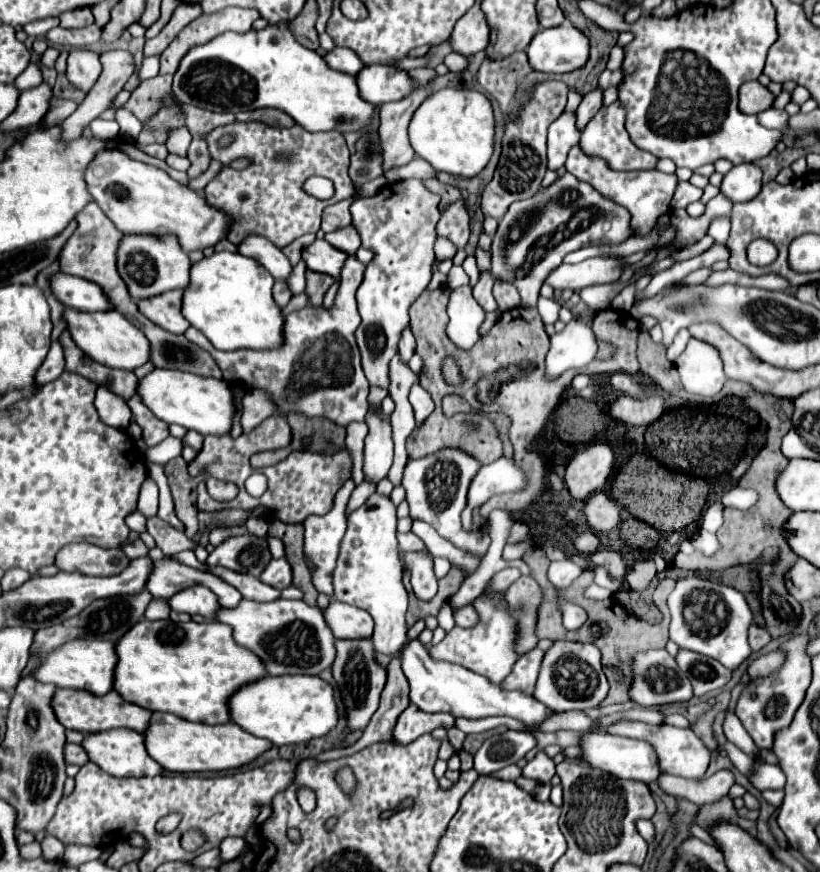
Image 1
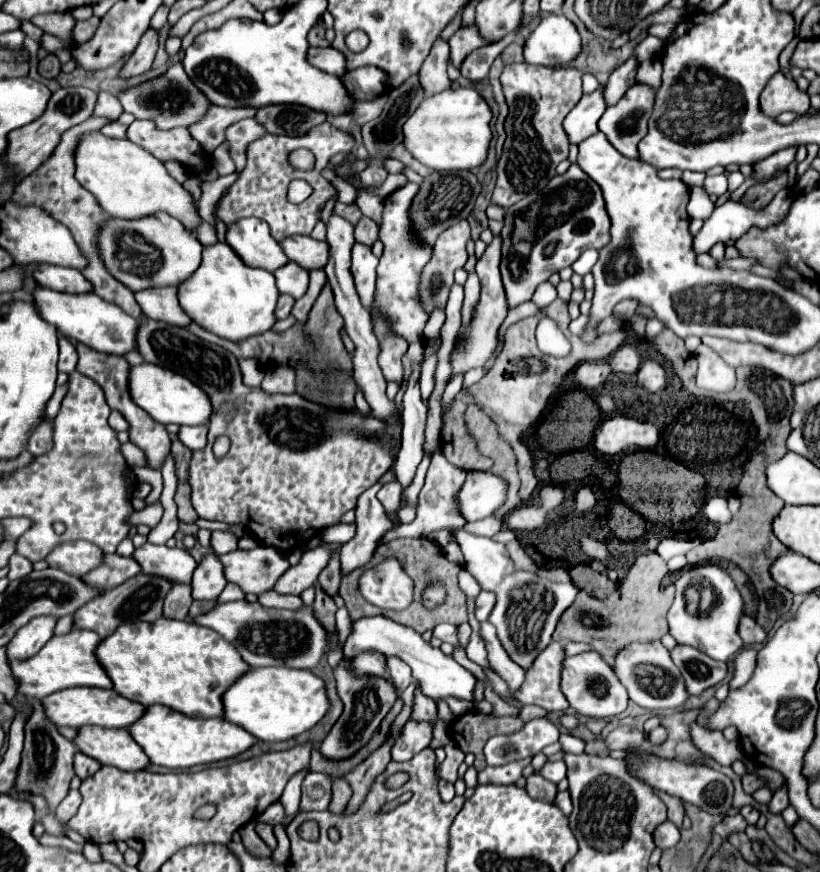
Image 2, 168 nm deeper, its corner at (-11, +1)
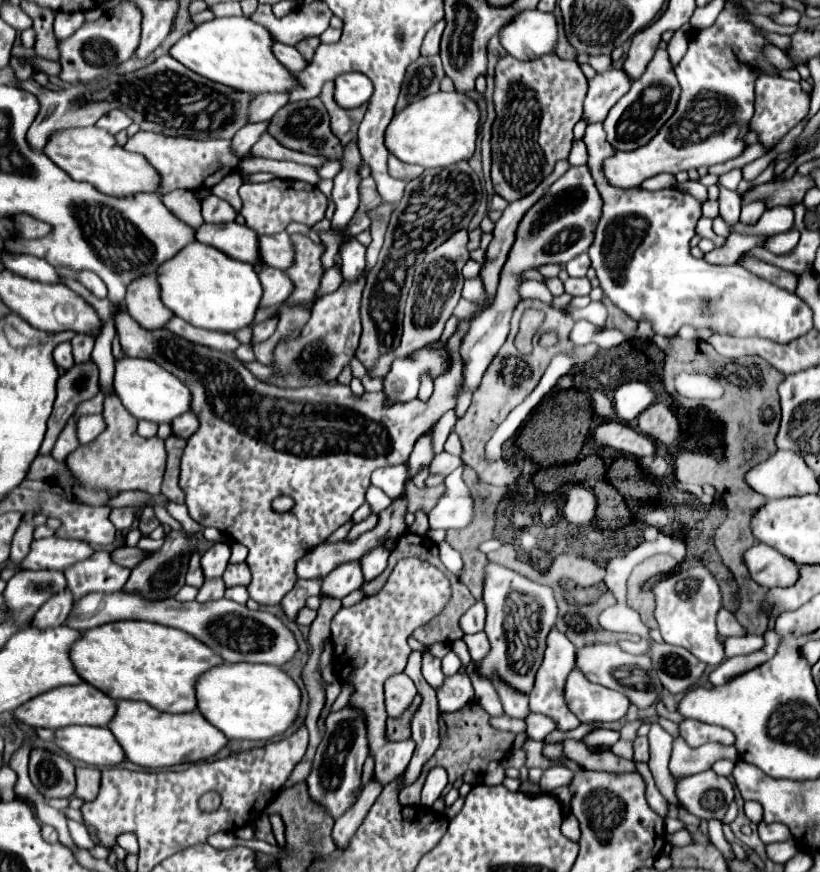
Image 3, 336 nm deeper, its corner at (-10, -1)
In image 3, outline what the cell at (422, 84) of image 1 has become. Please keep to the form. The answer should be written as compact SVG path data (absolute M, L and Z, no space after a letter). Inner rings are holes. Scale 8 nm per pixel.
M441 20L439 24L435 24L435 28L431 28L431 32L427 32L427 36L423 40L423 46L421 46L421 54L423 56L439 54L439 40L441 40L443 28L445 28L445 20Z

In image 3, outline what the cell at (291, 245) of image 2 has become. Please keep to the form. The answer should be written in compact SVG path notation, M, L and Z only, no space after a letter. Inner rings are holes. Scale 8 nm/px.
M287 232L259 238L259 256L263 256L265 266L285 270L293 264L293 254L293 244Z

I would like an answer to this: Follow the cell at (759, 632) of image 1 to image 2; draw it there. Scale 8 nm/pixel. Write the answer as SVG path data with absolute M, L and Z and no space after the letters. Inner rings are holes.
M742 616L742 620L740 620L740 636L742 636L742 640L744 640L744 644L748 648L752 648L752 646L756 646L756 644L760 644L760 642L764 642L768 638L766 630L750 616Z

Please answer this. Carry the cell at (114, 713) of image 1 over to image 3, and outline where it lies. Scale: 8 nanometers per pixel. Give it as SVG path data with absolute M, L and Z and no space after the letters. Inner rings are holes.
M81 682L75 686L59 686L51 692L45 692L43 696L37 696L35 700L27 700L27 704L21 704L15 708L13 716L21 724L27 724L31 728L63 728L69 724L89 724L89 726L107 726L107 722L115 714L115 700L99 692L97 688Z

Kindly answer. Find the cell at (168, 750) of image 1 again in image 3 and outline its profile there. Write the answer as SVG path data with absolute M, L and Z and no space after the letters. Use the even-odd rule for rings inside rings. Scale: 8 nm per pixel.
M117 702L115 716L109 720L107 728L125 750L127 760L145 768L167 768L183 762L197 762L217 754L227 744L225 734L211 726L199 712L167 714L151 708L147 702Z

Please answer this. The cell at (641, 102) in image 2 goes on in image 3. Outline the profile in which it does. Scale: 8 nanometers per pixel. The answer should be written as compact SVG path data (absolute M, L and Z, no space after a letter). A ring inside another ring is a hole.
M657 50L645 74L633 82L631 90L611 108L607 120L603 122L609 144L615 150L635 150L647 144L659 132L659 128L673 116L675 104L679 102L679 92L681 88L667 50Z

